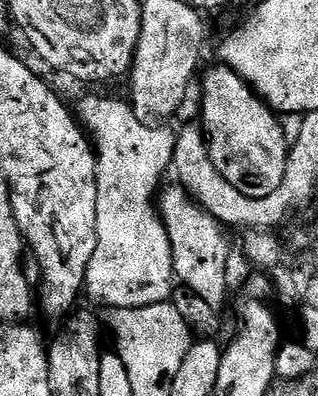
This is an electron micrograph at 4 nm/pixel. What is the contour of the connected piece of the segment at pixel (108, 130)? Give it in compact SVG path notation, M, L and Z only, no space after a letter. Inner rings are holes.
M93 93L78 102L77 115L97 152L96 247L88 265L84 292L105 309L145 308L168 302L175 286L176 273L168 231L156 199L163 183L161 179L172 168L176 130L144 121L128 100L107 99Z

